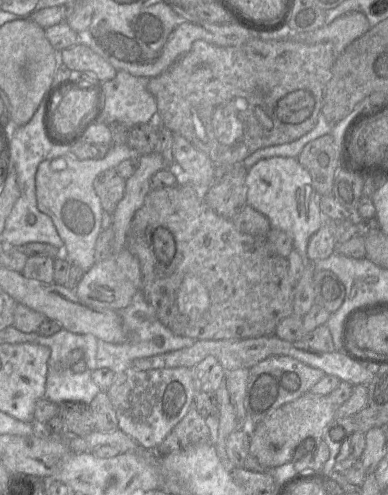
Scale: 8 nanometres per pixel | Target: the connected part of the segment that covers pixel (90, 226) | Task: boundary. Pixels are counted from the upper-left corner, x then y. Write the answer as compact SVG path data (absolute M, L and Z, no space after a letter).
M127 144L111 145L102 159L80 160L70 154L42 161L36 171L36 199L38 209L48 215L64 242L63 256L71 264L79 266L84 272L95 264L95 245L102 231L103 208L93 182L105 170L116 168L120 162L129 158L139 158Z

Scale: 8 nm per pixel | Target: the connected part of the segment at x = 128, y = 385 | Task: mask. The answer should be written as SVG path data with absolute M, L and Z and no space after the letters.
M129 367L116 374L106 394L114 408L118 429L136 441L142 449L155 451L188 413L196 395L196 387L190 368L139 371Z

